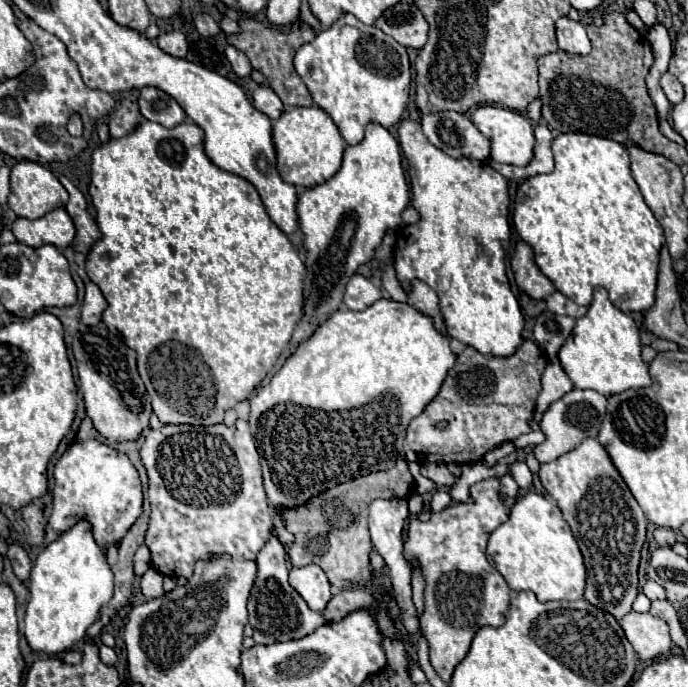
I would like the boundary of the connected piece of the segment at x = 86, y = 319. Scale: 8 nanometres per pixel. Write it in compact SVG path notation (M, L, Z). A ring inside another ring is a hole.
M86 280L86 298L82 304L82 322L86 326L98 324L102 320L102 312L106 310L106 306L108 306L108 302L102 296L100 288L94 282Z

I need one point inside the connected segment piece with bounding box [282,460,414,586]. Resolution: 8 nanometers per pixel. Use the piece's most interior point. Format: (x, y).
(331, 531)

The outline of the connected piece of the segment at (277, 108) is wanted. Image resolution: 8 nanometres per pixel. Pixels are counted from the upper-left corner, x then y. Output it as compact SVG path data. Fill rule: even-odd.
M260 84L260 86L254 90L252 102L254 102L254 106L256 106L260 112L264 112L270 120L276 120L276 118L282 114L282 110L284 110L282 100L278 98L278 94L276 94L274 90L270 90L268 84Z

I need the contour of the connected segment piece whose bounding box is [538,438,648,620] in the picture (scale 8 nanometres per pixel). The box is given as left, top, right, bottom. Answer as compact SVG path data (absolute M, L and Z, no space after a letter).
M586 438L554 462L542 464L538 476L562 510L584 556L588 572L584 598L620 620L632 610L638 594L638 562L648 524L642 508L620 478L604 446L594 438Z

